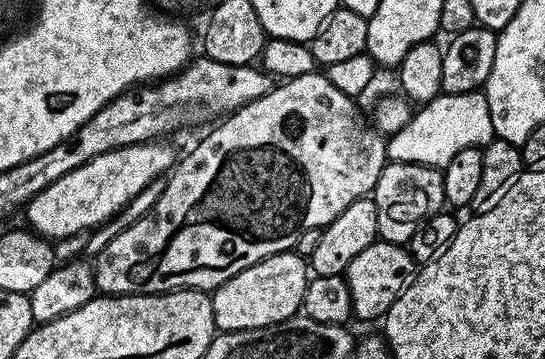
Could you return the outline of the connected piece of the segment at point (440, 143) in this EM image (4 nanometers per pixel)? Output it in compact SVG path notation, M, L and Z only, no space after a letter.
M482 90L468 91L467 94L442 93L418 108L403 129L388 136L387 155L394 163L427 164L443 169L459 149L484 148L494 137L491 113Z

